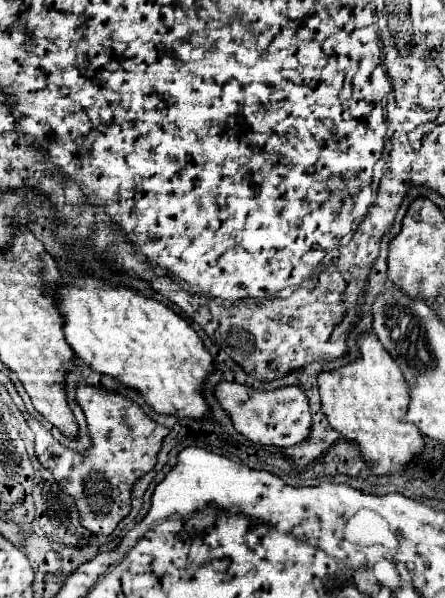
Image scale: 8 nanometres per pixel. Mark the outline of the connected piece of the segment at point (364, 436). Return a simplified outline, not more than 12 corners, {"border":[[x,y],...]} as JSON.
{"border":[[360,334],[360,356],[320,372],[322,412],[374,474],[424,448],[404,420],[400,366]]}

